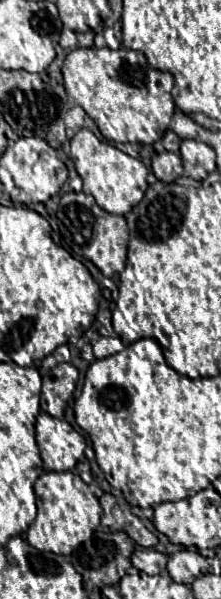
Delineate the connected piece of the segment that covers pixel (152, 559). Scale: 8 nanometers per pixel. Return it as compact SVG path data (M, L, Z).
M139 547L131 555L131 563L139 571L143 571L147 575L159 575L165 569L165 565L167 565L167 555L155 551L155 549L143 549L143 547Z

